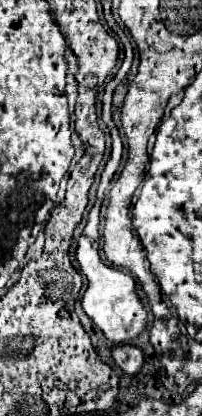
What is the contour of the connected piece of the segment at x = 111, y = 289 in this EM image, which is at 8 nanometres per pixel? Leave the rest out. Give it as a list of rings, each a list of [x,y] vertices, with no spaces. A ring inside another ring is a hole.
[[[123,45],[124,58],[122,65],[118,70],[116,76],[109,82],[104,90],[102,97],[102,111],[101,118],[104,116],[104,104],[110,104],[110,118],[108,120],[102,120],[111,133],[112,147],[110,158],[106,162],[106,168],[101,173],[100,184],[97,189],[97,200],[88,214],[88,224],[82,232],[82,236],[78,238],[78,248],[76,248],[76,260],[84,272],[84,276],[88,278],[88,288],[84,292],[84,298],[82,298],[82,308],[84,312],[90,316],[90,320],[106,334],[106,338],[114,344],[122,344],[126,340],[132,340],[136,338],[144,328],[146,328],[146,308],[142,306],[140,298],[136,296],[136,288],[134,288],[134,278],[126,272],[120,272],[120,270],[112,270],[112,266],[106,266],[102,260],[100,260],[100,254],[98,254],[98,214],[100,214],[101,206],[104,200],[105,192],[109,188],[110,182],[118,170],[118,164],[121,162],[123,153],[123,142],[120,137],[118,128],[116,127],[112,118],[112,96],[116,87],[127,77],[134,59],[134,52],[132,45]]]

